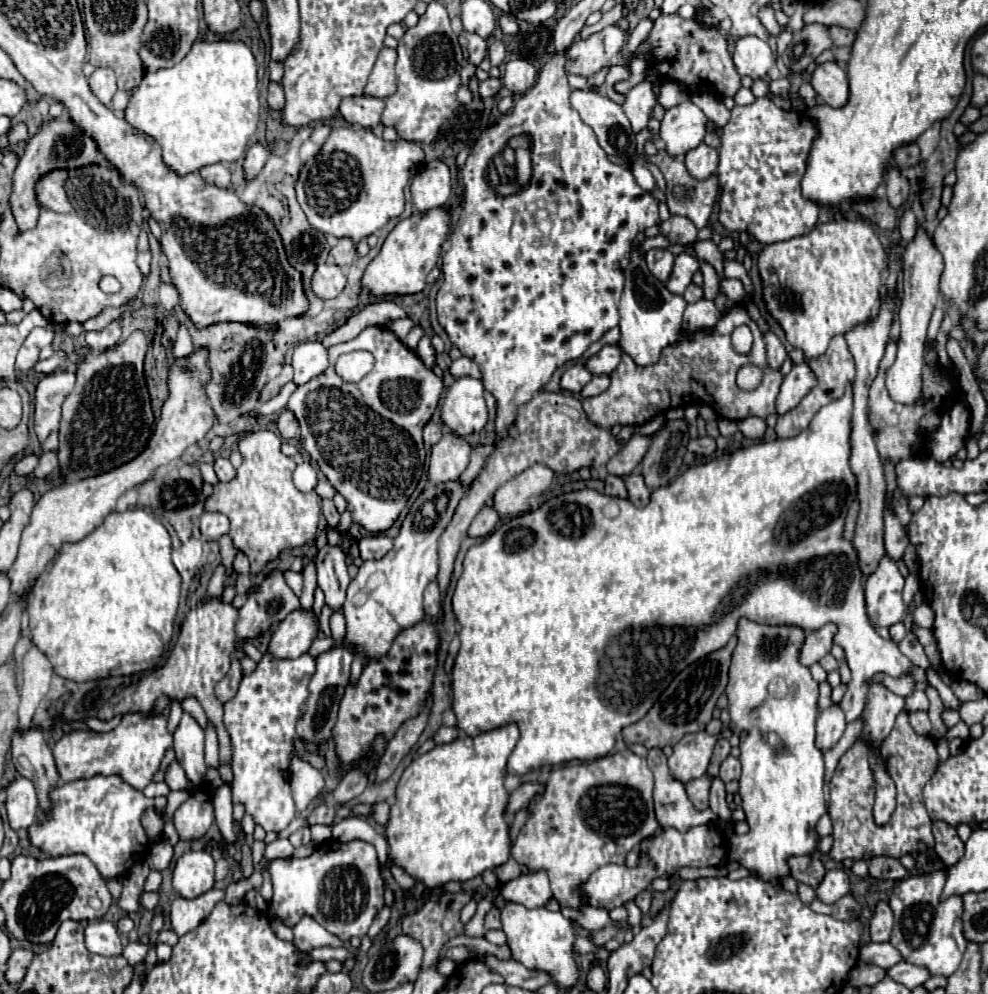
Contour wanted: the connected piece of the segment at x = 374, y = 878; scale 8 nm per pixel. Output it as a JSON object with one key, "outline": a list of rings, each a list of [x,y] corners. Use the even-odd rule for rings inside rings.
{"outline":[[[324,841],[310,857],[274,859],[268,865],[274,883],[274,897],[266,911],[268,917],[282,919],[294,927],[300,917],[314,917],[326,931],[332,931],[342,941],[364,937],[374,915],[384,905],[384,881],[374,845],[366,841]]]}

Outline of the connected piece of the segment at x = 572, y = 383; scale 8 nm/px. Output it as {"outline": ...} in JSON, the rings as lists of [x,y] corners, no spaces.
{"outline":[[[572,365],[564,371],[560,379],[560,387],[570,393],[580,393],[582,387],[592,379],[592,373],[584,365]]]}

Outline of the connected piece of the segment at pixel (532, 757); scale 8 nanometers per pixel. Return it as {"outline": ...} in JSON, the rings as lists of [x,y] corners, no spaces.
{"outline":[[[848,383],[844,395],[824,405],[810,421],[810,425],[792,439],[776,441],[758,441],[750,447],[742,447],[732,453],[722,453],[704,465],[688,467],[674,483],[658,487],[652,491],[650,503],[642,509],[634,507],[628,499],[608,497],[594,489],[580,489],[554,497],[540,505],[536,511],[524,513],[502,523],[494,533],[490,533],[484,543],[472,545],[464,559],[462,577],[456,583],[452,597],[454,615],[460,623],[460,653],[452,669],[452,709],[458,719],[458,727],[466,735],[476,735],[476,729],[490,731],[502,727],[504,723],[516,723],[520,727],[520,741],[516,743],[514,753],[508,759],[508,773],[524,775],[542,765],[558,765],[572,759],[592,761],[608,755],[614,749],[616,735],[622,727],[640,721],[668,683],[686,669],[696,659],[718,651],[724,647],[730,637],[736,633],[736,623],[740,617],[746,617],[756,623],[768,625],[798,625],[806,631],[816,631],[824,623],[836,623],[838,633],[834,643],[844,647],[846,661],[852,671],[852,681],[840,707],[846,713],[846,721],[852,723],[862,715],[868,679],[874,673],[888,673],[892,677],[906,675],[910,669],[910,659],[904,657],[894,641],[882,639],[870,625],[866,615],[862,571],[858,567],[858,553],[852,541],[844,539],[844,519],[852,501],[856,501],[856,477],[850,469],[850,431],[852,431],[852,385]]]}

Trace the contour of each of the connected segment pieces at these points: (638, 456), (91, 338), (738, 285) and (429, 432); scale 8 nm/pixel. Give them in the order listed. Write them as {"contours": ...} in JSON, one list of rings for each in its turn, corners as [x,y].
{"contours":[[[[632,435],[632,439],[626,443],[626,447],[622,451],[618,451],[608,463],[606,463],[606,469],[610,475],[618,475],[618,477],[624,477],[624,475],[630,475],[636,465],[644,459],[648,447],[650,447],[650,437],[642,437],[642,435]]],[[[114,321],[110,323],[106,329],[98,331],[98,333],[86,333],[86,345],[92,349],[92,351],[106,351],[106,349],[112,349],[116,347],[116,343],[120,341],[120,323]]],[[[724,278],[719,284],[719,290],[735,303],[745,296],[743,283],[739,279]]],[[[428,423],[424,427],[424,443],[434,445],[434,443],[440,441],[440,437],[442,437],[442,433],[440,433],[440,427],[436,423]]]]}

